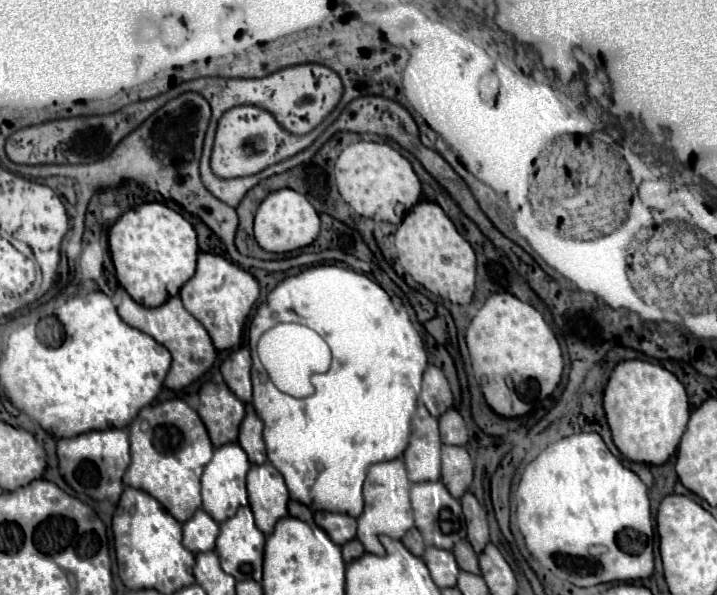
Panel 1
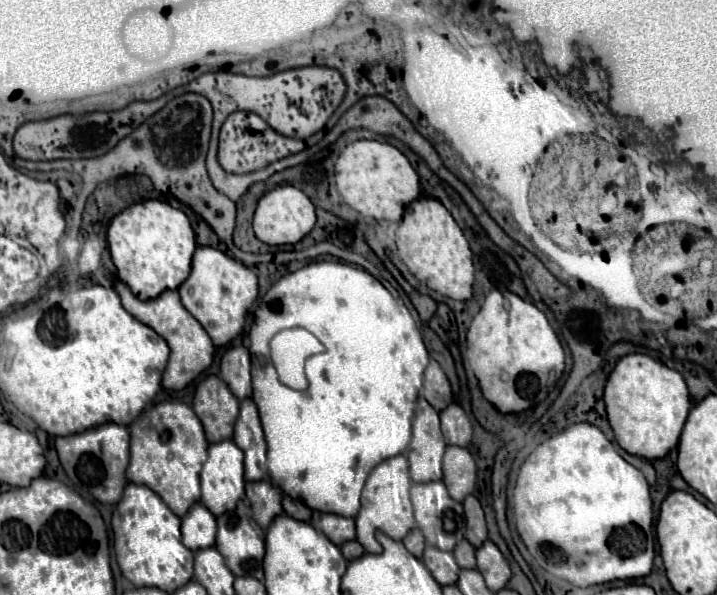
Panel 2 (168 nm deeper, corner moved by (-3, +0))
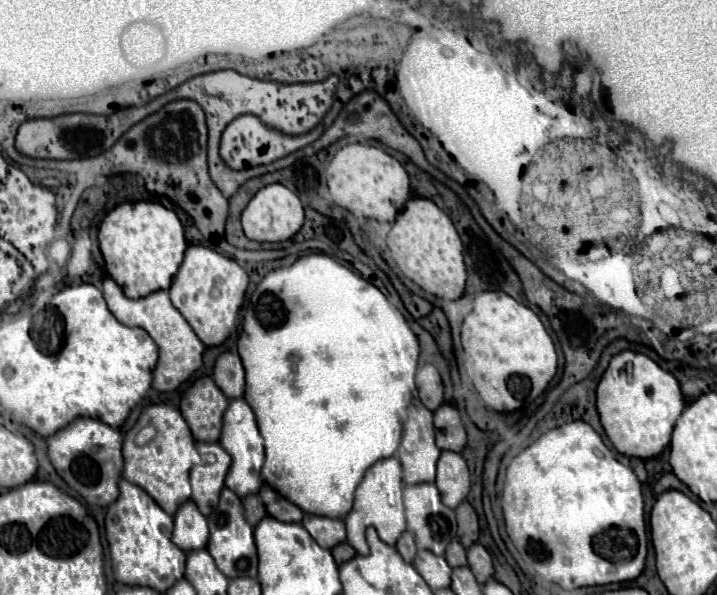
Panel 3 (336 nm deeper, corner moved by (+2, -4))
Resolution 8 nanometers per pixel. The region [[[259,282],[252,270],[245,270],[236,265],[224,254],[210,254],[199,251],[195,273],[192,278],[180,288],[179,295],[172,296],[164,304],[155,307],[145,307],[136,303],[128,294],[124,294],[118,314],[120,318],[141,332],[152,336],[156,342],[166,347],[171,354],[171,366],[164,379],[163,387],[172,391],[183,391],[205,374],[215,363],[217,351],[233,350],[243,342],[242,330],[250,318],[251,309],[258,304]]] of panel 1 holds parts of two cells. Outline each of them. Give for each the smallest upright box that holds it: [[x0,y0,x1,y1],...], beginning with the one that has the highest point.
[[179,251,259,351],[118,294,217,391]]

